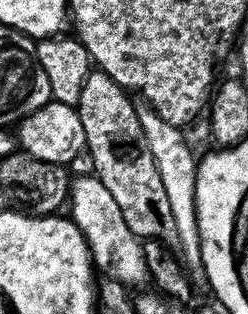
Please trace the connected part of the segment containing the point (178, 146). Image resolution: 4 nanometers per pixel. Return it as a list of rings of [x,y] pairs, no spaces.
[[[151,108],[139,109],[142,130],[146,134],[146,146],[150,146],[150,154],[154,154],[154,166],[158,166],[158,175],[162,177],[162,187],[166,190],[166,199],[170,202],[170,210],[174,213],[174,226],[179,243],[184,243],[188,251],[188,260],[194,266],[200,264],[200,231],[196,217],[196,166],[198,156],[192,153],[185,133],[179,128],[170,126],[166,118],[162,118]]]

